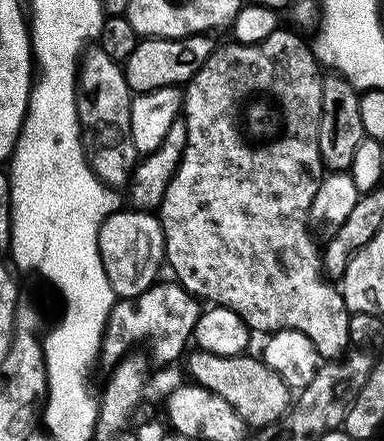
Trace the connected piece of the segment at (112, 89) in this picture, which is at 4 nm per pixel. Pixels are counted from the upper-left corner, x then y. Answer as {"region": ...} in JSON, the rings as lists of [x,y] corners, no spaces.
{"region":[[[88,48],[81,58],[76,76],[76,101],[83,148],[88,165],[99,180],[114,189],[128,184],[139,159],[130,129],[132,98],[122,66],[109,59],[103,49]]]}

